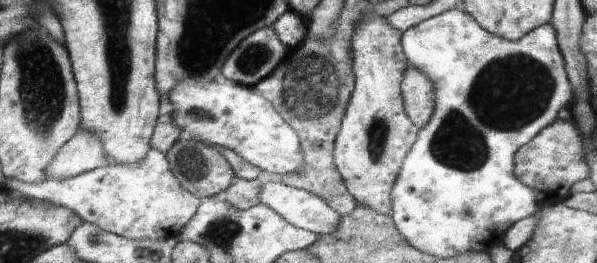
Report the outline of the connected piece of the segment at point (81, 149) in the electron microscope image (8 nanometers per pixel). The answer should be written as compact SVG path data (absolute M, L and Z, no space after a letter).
M79 127L46 168L46 179L67 179L110 163L104 142L94 130Z

